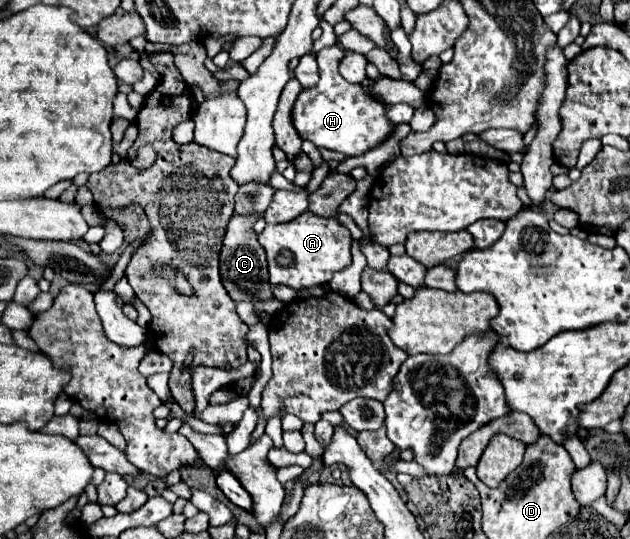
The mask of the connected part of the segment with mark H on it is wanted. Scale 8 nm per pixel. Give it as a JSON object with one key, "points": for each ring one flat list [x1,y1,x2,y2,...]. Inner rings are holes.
{"points":[[337,44,317,52,321,78,315,88,303,90,297,98,293,108,293,126,303,140,309,140,319,148,335,150,345,156,361,156,385,142,393,134,395,124,387,118,389,104,375,100,361,88,361,84,351,84,339,74,341,58,343,50]]}

